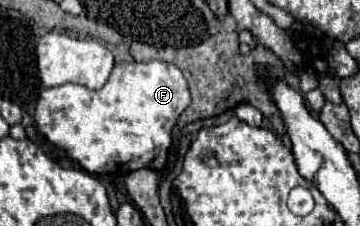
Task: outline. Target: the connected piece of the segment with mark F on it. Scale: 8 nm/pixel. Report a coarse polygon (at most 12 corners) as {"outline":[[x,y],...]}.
{"outline":[[170,62],[44,88],[38,130],[90,174],[162,170],[190,106]]}

